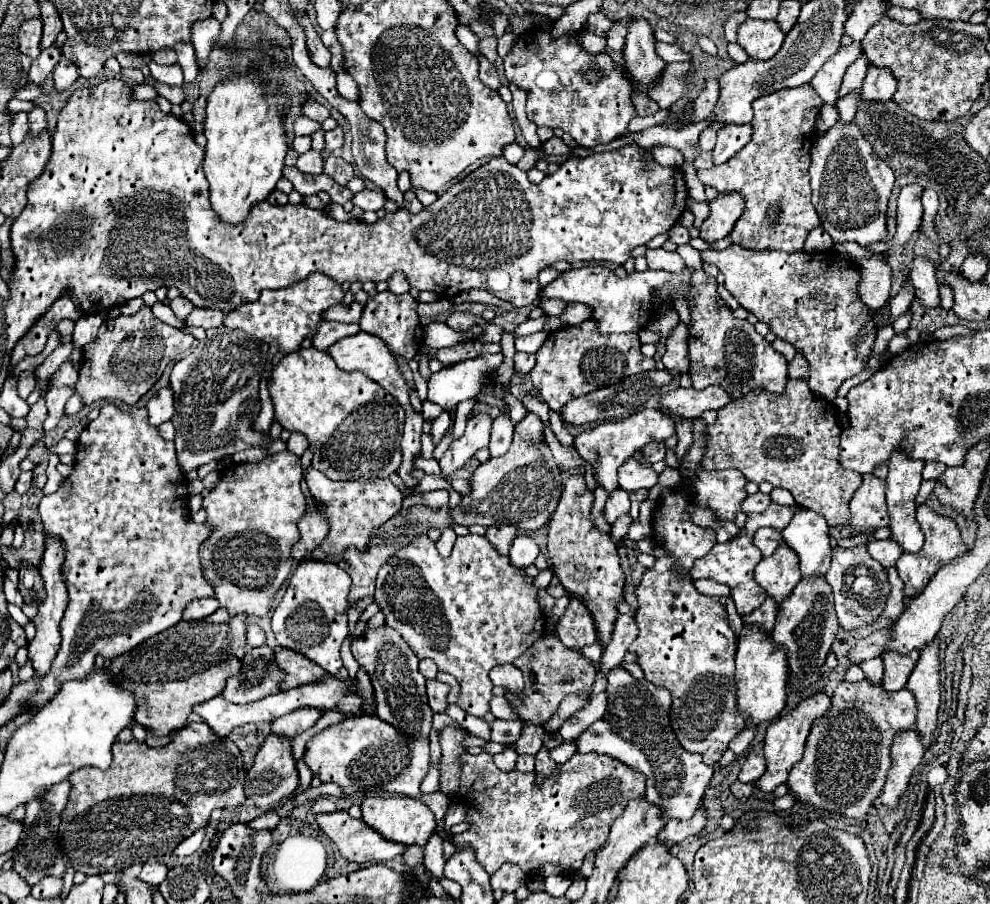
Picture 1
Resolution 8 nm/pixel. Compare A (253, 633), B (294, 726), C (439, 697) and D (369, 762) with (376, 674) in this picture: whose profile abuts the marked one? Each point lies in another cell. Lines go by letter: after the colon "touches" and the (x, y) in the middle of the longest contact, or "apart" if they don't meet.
A: apart
B: apart
C: touches (426, 697)
D: touches (398, 728)

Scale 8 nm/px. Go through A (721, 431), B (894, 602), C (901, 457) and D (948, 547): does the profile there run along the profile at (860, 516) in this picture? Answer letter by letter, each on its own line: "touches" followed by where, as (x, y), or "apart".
A: touches (848, 507)
B: apart
C: touches (886, 503)
D: apart

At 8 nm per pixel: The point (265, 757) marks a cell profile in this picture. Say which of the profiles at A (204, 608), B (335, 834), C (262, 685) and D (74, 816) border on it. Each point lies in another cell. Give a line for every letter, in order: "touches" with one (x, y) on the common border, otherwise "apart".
A: apart
B: apart
C: apart
D: touches (244, 785)

